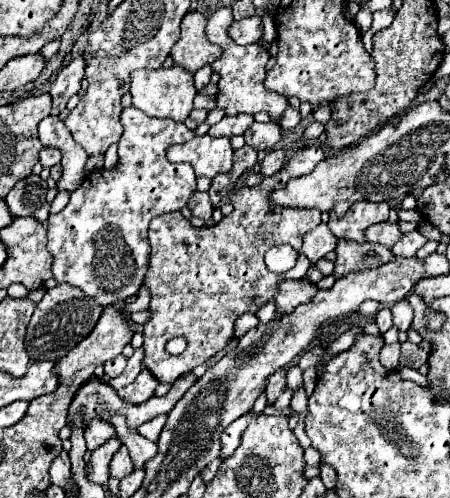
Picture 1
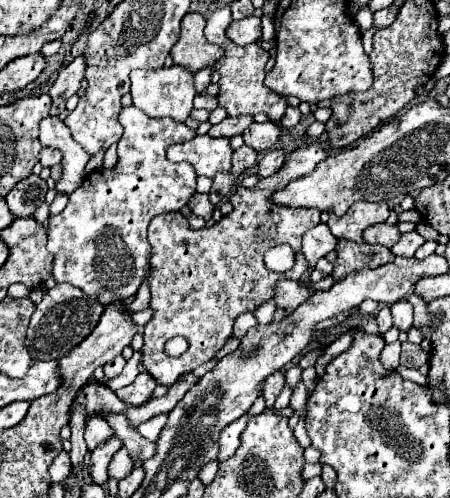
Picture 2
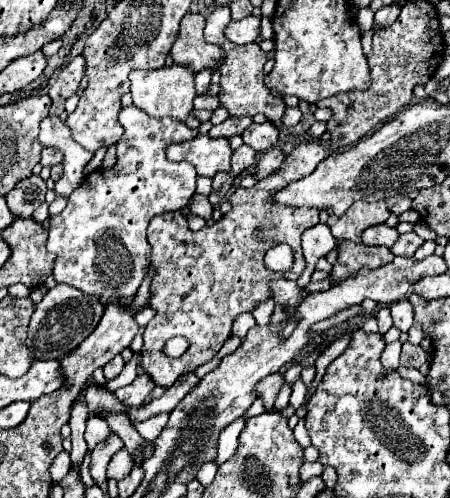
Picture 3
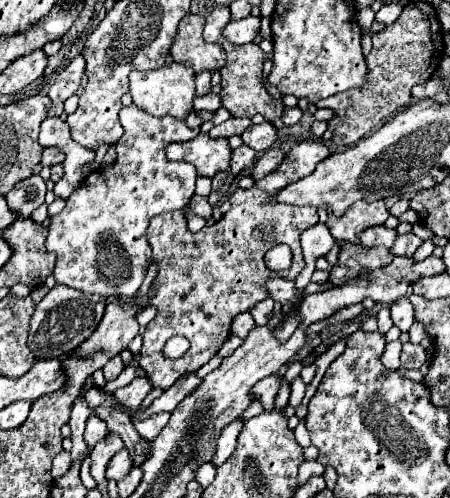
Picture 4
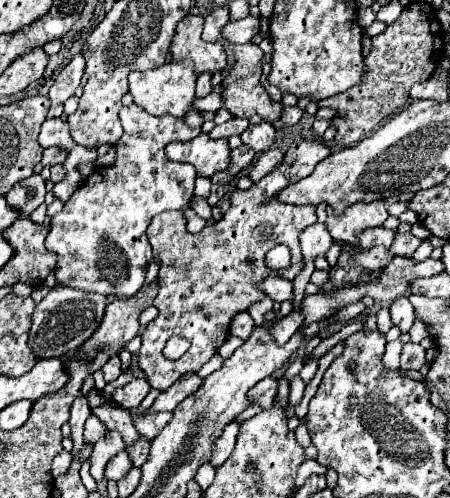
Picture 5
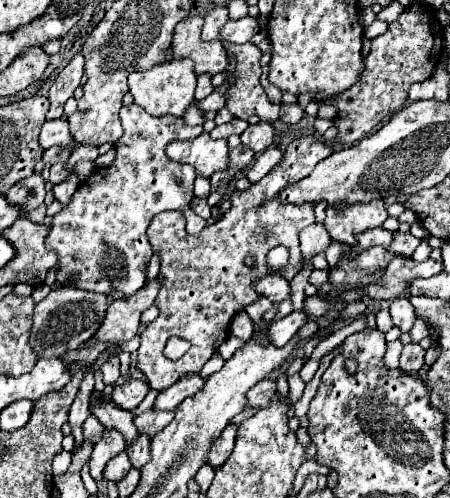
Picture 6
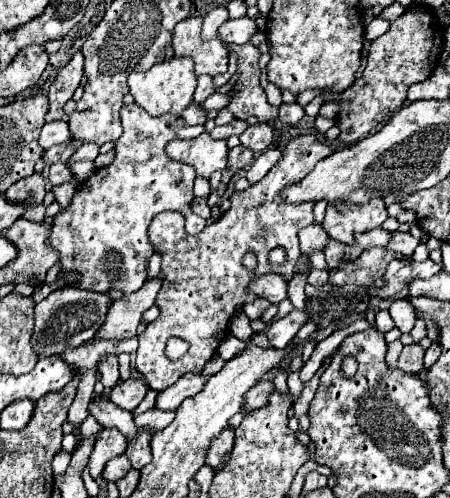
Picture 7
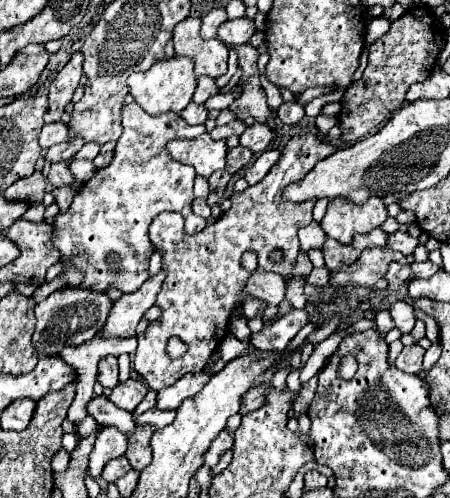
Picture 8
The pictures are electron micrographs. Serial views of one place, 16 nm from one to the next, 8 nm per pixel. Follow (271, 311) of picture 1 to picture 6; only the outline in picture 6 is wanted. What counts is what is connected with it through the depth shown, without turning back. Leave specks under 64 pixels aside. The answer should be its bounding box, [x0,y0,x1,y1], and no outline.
[245,297,273,323]

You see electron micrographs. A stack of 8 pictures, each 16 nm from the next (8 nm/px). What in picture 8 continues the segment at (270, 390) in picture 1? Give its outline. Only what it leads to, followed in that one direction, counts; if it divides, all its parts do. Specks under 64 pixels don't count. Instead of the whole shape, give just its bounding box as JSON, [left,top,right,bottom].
[240,386,264,414]

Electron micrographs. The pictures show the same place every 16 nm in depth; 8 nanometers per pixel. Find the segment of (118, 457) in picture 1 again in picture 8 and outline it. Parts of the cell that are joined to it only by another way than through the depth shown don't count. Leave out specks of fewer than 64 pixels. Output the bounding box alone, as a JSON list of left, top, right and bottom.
[100,456,132,482]

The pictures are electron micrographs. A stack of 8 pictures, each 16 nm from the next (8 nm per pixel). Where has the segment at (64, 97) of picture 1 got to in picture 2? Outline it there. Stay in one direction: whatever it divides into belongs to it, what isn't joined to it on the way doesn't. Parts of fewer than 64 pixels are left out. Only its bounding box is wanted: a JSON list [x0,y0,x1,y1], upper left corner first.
[48,56,86,116]

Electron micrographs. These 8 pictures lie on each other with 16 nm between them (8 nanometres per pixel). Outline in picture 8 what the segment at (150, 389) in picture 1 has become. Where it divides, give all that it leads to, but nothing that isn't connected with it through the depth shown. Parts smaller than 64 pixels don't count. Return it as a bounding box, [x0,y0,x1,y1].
[110,380,146,412]

